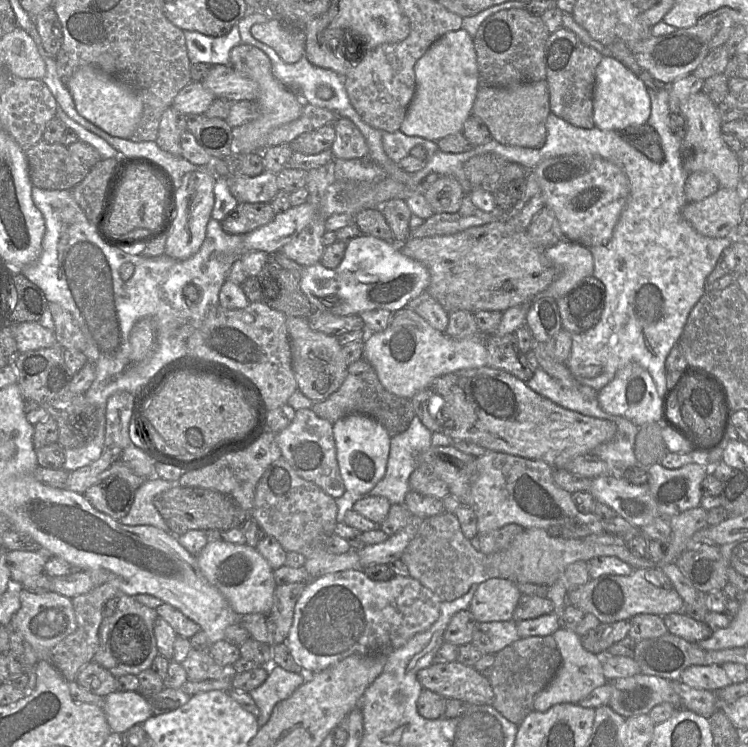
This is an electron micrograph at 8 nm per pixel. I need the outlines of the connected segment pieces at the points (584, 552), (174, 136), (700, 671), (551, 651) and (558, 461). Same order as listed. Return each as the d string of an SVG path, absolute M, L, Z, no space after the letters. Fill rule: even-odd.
M444 512L422 520L421 526L401 556L411 577L435 593L442 602L453 601L474 584L491 578L508 579L515 583L550 586L562 578L566 567L576 561L598 556L615 556L633 569L656 567L647 556L632 553L626 545L602 545L583 541L583 538L562 539L550 536L542 528L524 529L511 544L498 552L484 554L474 549L461 530L455 514Z
M170 106L161 117L155 142L162 150L179 157L181 156L180 138L185 131L186 115Z
M694 665L686 668L679 680L695 689L717 692L732 682L722 668L722 665Z
M553 635L520 638L495 654L492 673L488 677L494 691L493 707L516 725L534 711L535 697L556 676L562 655Z
M490 366L463 369L439 376L434 379L430 388L446 400L447 407L438 412L438 424L442 428L442 433L452 440L472 442L487 451L543 461L553 469L566 470L566 465L577 456L592 455L598 446L611 441L617 432L614 422L585 416L559 406L533 391L519 378Z

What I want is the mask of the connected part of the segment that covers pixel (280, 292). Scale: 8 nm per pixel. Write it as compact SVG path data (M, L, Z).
M280 251L274 252L274 253L268 253L267 259L265 264L263 265L261 271L259 272L259 274L257 275L257 280L259 282L259 286L261 288L261 302L265 303L266 305L268 305L270 308L278 310L280 312L283 312L287 317L291 316L291 317L310 317L312 314L317 313L317 312L322 312L322 311L318 311L318 309L313 306L309 299L307 298L307 296L302 292L301 288L300 288L300 281L301 281L301 277L303 275L303 267L300 266L298 263L296 263L295 261L287 258L284 254L282 254Z

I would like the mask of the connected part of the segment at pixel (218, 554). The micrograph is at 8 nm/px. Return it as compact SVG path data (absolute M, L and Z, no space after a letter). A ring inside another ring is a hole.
M215 540L208 542L196 558L204 577L222 593L234 612L240 616L269 613L277 587L274 569L255 547Z

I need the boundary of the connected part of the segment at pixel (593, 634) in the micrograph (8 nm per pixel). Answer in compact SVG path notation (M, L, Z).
M629 620L600 623L596 628L581 636L581 642L589 652L603 656L613 644L628 636L629 629Z

